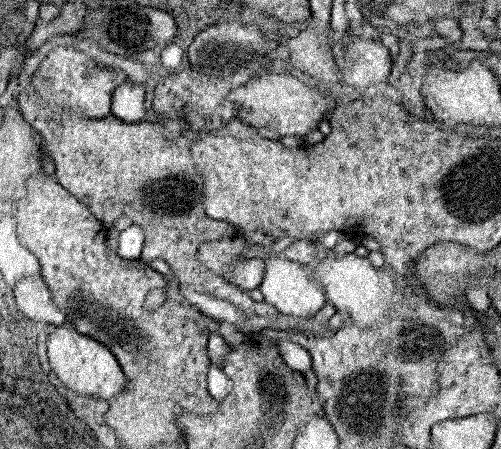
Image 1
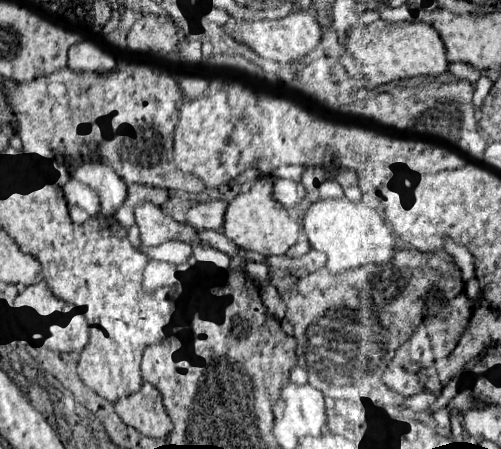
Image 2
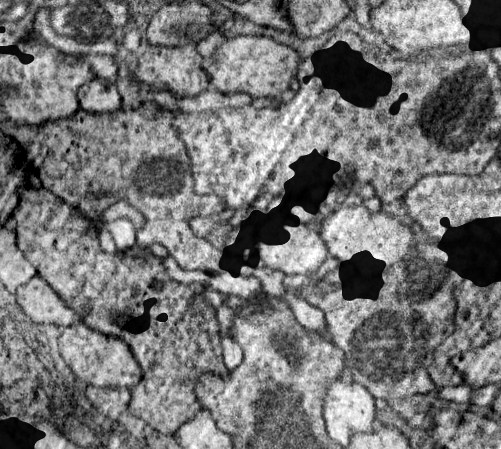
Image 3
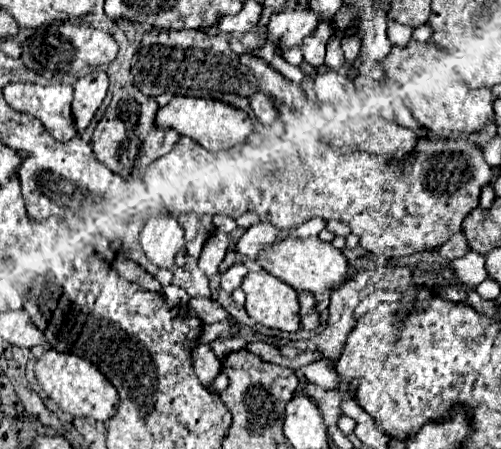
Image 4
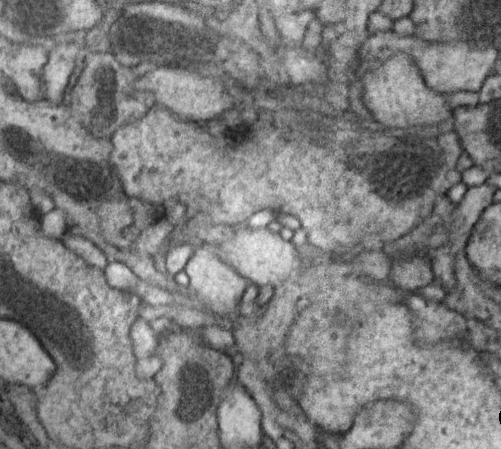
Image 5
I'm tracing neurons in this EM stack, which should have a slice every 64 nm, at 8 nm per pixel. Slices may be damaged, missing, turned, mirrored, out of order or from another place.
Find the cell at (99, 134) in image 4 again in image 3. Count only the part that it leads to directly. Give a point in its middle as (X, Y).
(178, 70)

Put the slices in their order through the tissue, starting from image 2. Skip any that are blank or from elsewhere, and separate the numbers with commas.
2, 3, 1, 5, 4

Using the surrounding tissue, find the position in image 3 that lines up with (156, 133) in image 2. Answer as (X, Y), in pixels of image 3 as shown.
(175, 163)

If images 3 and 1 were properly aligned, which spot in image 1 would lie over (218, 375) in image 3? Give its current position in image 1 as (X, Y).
(198, 400)

